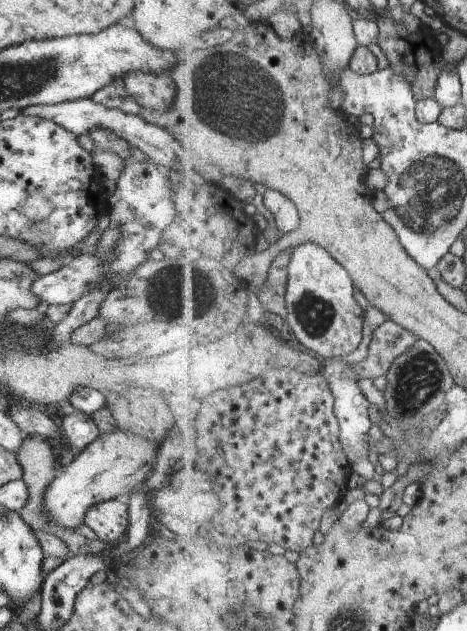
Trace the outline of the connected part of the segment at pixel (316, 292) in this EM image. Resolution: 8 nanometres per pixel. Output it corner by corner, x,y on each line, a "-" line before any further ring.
303,243
294,249
290,264
287,267
289,284
286,292
287,318
286,328
291,329
298,341
321,356
326,362
332,359
351,355
359,349
363,341
363,323
365,323
365,311
361,309
359,301
355,299
354,279
325,247
319,243

